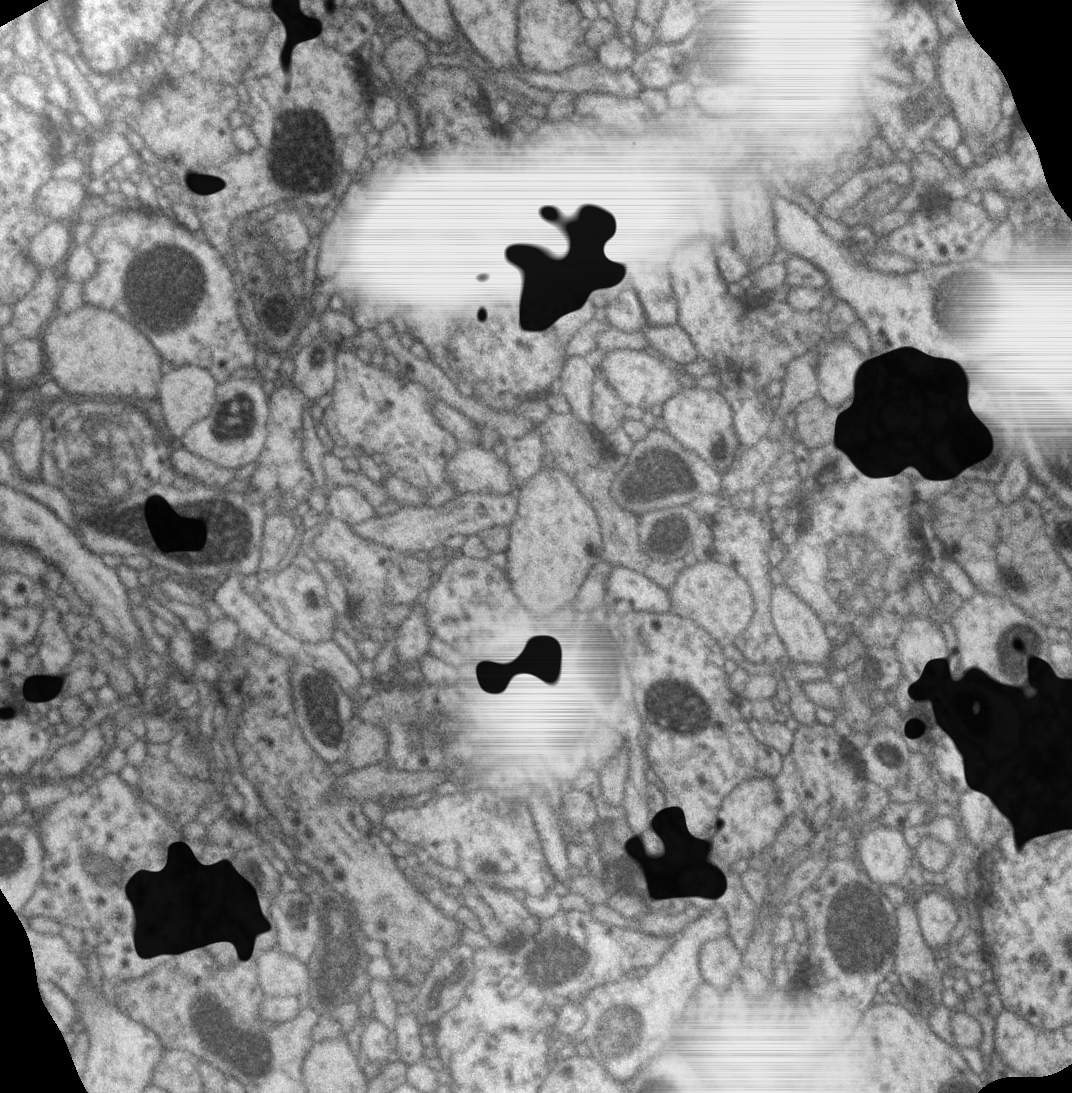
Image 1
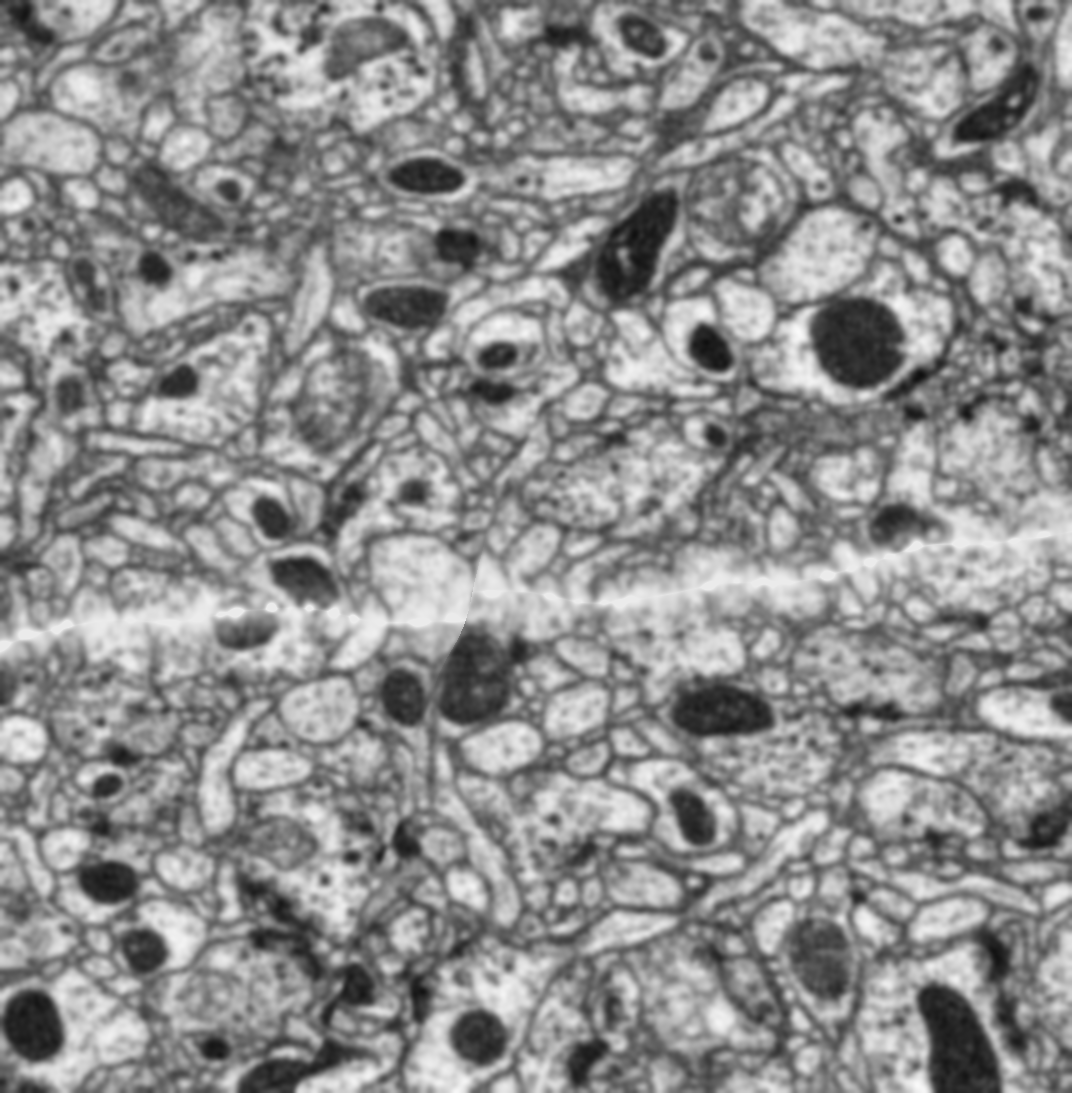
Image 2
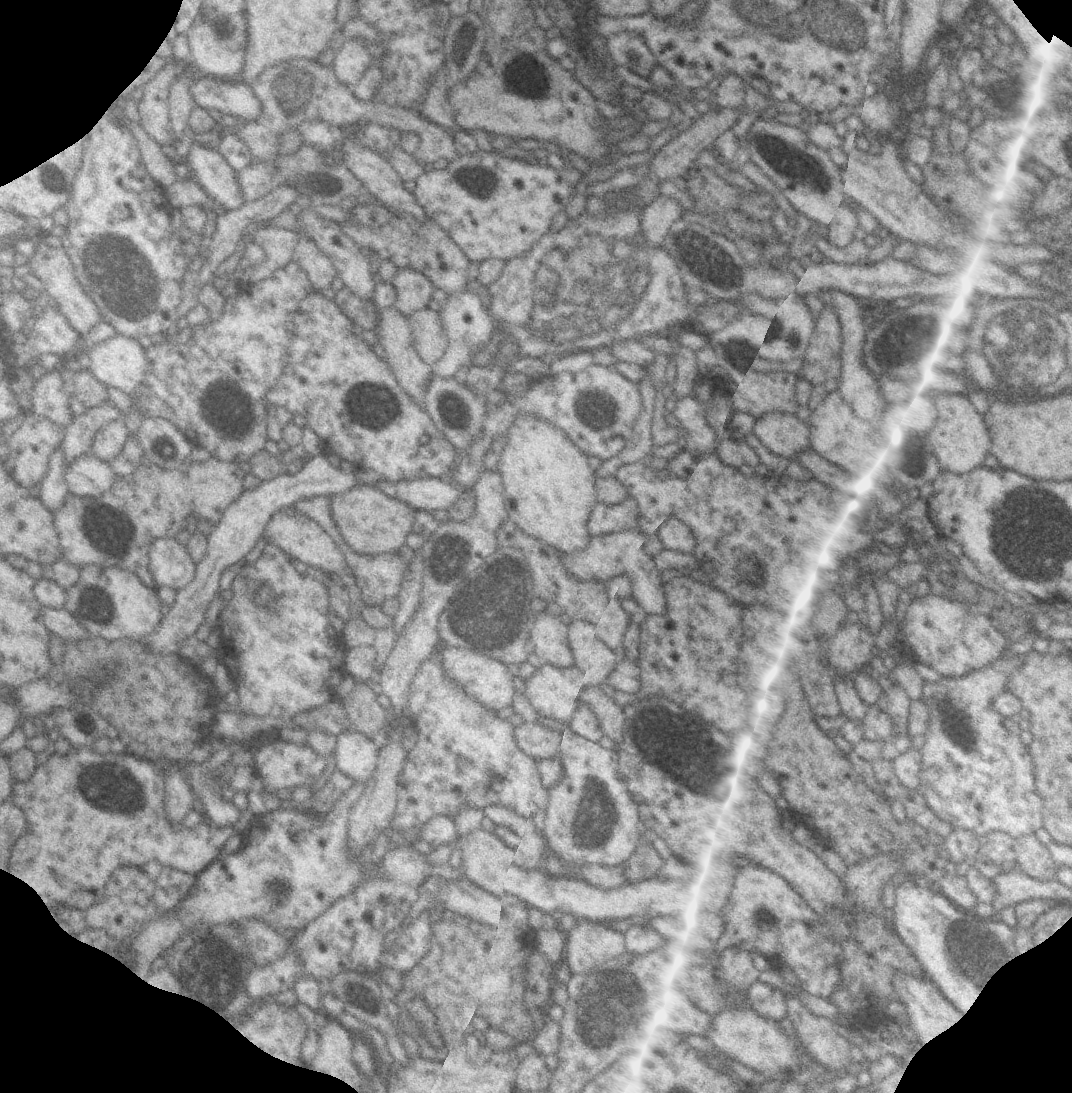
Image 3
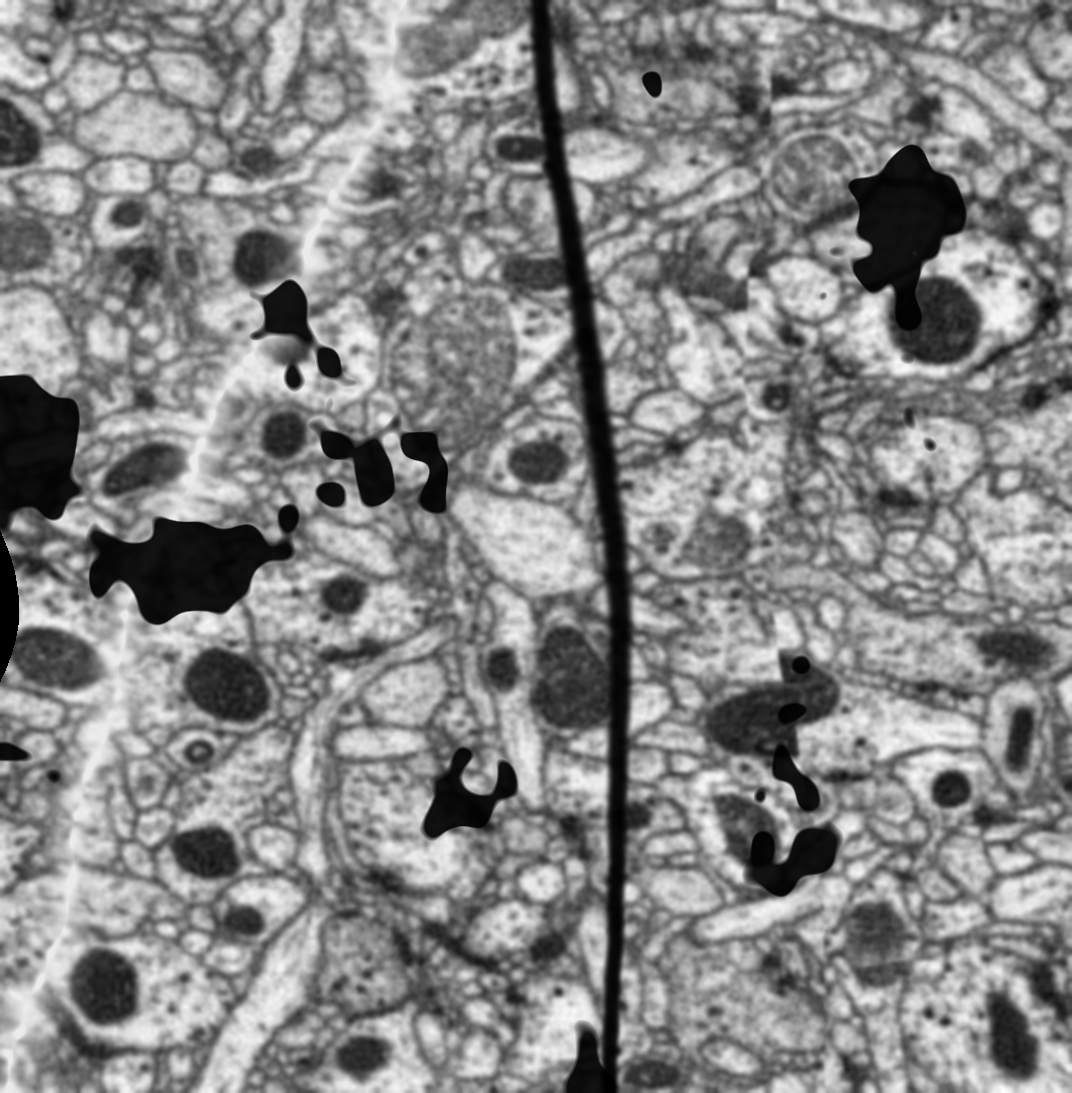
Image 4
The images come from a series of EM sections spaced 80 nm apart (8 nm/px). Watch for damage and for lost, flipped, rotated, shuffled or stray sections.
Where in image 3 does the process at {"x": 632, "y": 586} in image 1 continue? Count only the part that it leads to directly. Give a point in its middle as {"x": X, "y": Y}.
{"x": 438, "y": 494}

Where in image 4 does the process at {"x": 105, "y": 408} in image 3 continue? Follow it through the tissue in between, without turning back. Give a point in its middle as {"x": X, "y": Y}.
{"x": 124, "y": 817}

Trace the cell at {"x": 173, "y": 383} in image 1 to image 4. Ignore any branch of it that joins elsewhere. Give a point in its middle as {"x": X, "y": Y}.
{"x": 806, "y": 291}

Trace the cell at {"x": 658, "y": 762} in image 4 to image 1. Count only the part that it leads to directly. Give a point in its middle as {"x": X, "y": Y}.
{"x": 672, "y": 340}

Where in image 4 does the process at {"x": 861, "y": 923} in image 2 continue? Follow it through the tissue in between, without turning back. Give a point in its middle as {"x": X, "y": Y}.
{"x": 944, "y": 922}

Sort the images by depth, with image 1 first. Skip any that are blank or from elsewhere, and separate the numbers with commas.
1, 2, 3, 4

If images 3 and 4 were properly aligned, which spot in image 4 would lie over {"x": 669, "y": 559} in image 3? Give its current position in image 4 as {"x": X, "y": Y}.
{"x": 637, "y": 580}

